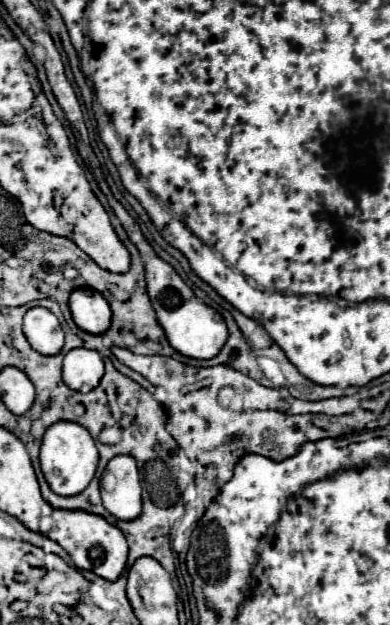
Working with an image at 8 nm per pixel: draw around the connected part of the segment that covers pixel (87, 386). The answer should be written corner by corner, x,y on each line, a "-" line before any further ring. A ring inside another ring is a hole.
85,347
71,349
63,359
63,383
69,389
89,393
103,377
103,359
97,351

